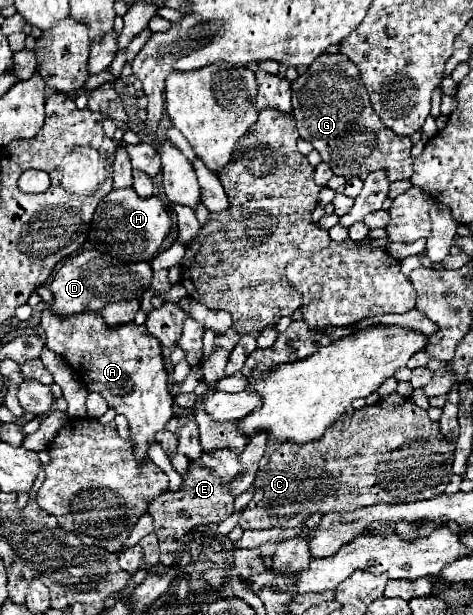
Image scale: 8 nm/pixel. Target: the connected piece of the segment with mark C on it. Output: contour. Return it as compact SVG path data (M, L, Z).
M390 393L386 399L380 399L374 405L368 405L364 409L354 411L354 415L342 415L336 425L332 425L322 439L312 441L312 443L280 443L276 447L276 451L268 457L268 463L264 469L260 469L256 473L254 479L254 497L248 503L248 507L242 511L240 515L240 527L242 529L270 529L270 527L300 527L306 523L308 515L312 513L330 513L330 511L354 511L358 507L368 507L374 503L400 503L400 501L422 501L422 499L430 499L436 497L440 493L444 493L446 483L452 477L452 453L454 453L454 445L450 445L448 441L444 441L442 433L440 433L440 425L438 421L432 421L428 417L428 413L424 409L420 409L412 399L402 397L400 393Z

